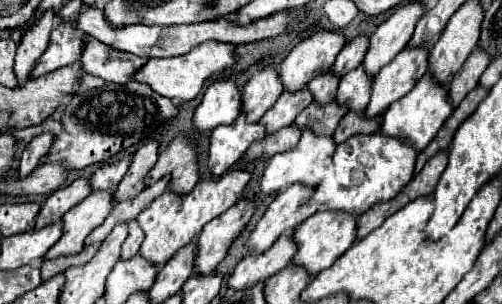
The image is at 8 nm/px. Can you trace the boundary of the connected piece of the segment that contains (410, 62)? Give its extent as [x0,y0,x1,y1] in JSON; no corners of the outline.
[364,49,428,119]

